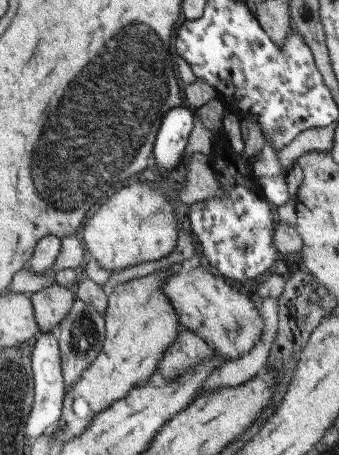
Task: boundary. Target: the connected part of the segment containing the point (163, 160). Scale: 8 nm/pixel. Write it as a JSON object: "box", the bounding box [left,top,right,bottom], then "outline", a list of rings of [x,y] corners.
{"box":[153,107,197,172],"outline":[[[185,107],[172,108],[164,115],[153,150],[158,167],[171,172],[179,168],[186,144],[197,123],[197,117]]]}

